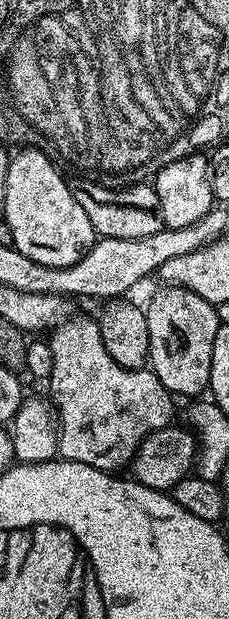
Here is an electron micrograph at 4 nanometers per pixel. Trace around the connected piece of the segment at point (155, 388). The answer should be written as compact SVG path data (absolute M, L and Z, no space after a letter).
M78 317L71 325L59 324L49 334L48 344L52 351L52 371L48 384L54 394L52 400L58 411L58 452L61 460L88 463L88 467L118 471L121 465L129 466L134 460L134 452L152 431L163 429L175 420L175 398L160 383L160 379L149 368L125 369L108 355L104 339L100 335L97 320Z

